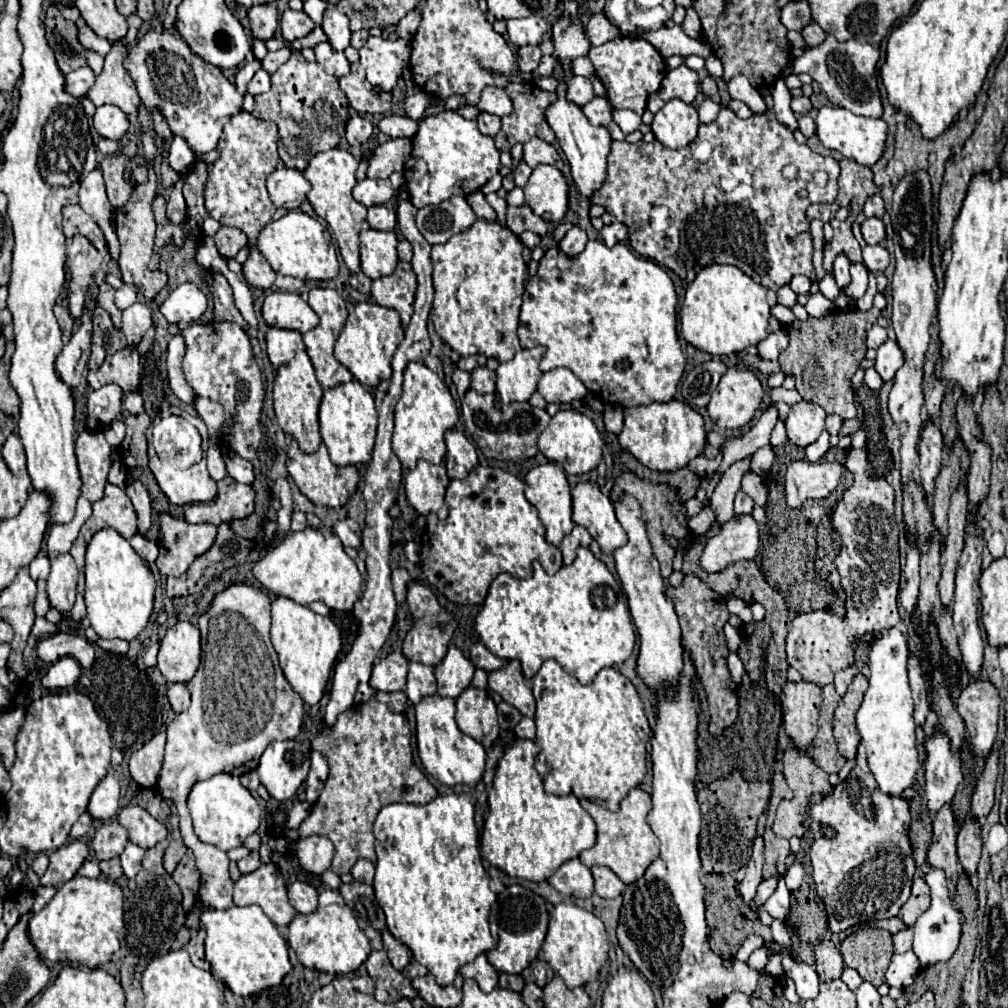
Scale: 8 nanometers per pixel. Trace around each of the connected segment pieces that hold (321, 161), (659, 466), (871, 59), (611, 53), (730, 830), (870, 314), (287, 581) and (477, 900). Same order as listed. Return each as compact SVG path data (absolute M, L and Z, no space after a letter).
M332 148L328 152L318 152L308 168L302 172L304 178L312 184L312 190L308 192L308 200L314 208L314 212L324 218L328 222L328 226L334 232L334 238L338 242L340 254L346 262L346 266L352 272L360 270L360 254L358 254L358 234L362 230L370 228L367 217L367 208L364 204L356 202L352 198L352 188L356 184L356 168L358 168L358 160L348 152L348 150L340 150L340 148Z
M672 400L668 404L654 402L624 410L624 430L618 440L622 448L632 452L644 466L660 472L674 472L702 452L706 430L702 416L686 404L678 400Z
M826 36L826 40L806 50L800 58L792 60L792 74L810 74L828 96L828 100L836 106L842 106L854 114L880 118L882 116L882 102L876 82L876 64L878 64L878 50L870 44L860 44L856 40L838 42L834 36Z
M612 38L600 46L592 46L588 58L596 68L596 76L602 80L608 100L614 108L628 108L642 116L646 110L646 100L652 92L658 92L660 82L666 76L666 62L662 54L644 38Z
M738 772L724 780L716 780L698 792L698 804L704 818L700 832L700 860L706 874L730 874L748 864L758 818L766 810L768 800L770 782L746 782Z
M832 310L822 318L808 318L808 320L794 320L786 332L790 336L788 348L780 354L780 368L786 376L794 376L796 390L806 402L816 402L826 410L826 414L838 414L842 420L856 418L854 408L854 390L850 388L850 376L858 370L860 360L866 354L866 330L876 322L878 310Z
M306 526L300 532L290 532L284 540L270 548L268 554L256 562L254 576L262 586L278 596L288 596L298 604L312 604L322 600L332 610L352 610L362 590L362 576L356 562L344 552L344 546L336 534L324 536L320 530Z
M448 794L448 796L436 796L432 802L428 804L388 804L384 806L374 822L374 836L376 836L376 876L374 876L374 894L380 904L380 908L386 914L386 922L388 922L388 930L390 934L400 940L402 944L406 944L412 954L414 960L424 964L428 968L430 974L436 976L436 982L440 986L448 986L454 982L460 966L472 962L478 954L484 954L488 950L494 948L494 940L490 936L488 930L488 914L490 914L490 906L496 900L496 894L490 890L490 876L486 874L482 862L480 862L480 852L478 852L478 830L474 824L474 803L467 794Z

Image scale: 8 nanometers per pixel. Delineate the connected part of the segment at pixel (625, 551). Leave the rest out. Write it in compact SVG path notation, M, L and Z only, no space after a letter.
M628 492L622 494L618 502L614 502L616 518L620 520L622 528L628 534L628 542L614 552L616 560L616 572L622 582L624 594L628 598L628 608L634 620L634 626L640 636L640 656L638 656L638 674L646 680L648 686L658 690L660 686L666 686L666 696L672 696L672 690L668 688L674 684L672 680L678 678L682 668L682 648L680 648L680 624L678 616L672 608L672 600L664 594L664 578L660 576L658 560L652 554L652 546L646 534L646 522L642 518L644 510L642 504Z

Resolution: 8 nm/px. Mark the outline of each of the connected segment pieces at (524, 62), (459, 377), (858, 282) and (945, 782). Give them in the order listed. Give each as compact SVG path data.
M522 46L518 50L518 66L522 72L534 72L540 58L542 58L542 52L538 46Z
M454 370L454 376L452 376L454 384L456 384L456 390L458 390L458 396L462 396L468 388L470 388L470 374L464 372L464 370Z
M862 262L852 264L850 276L852 276L852 282L848 284L848 288L846 288L844 292L846 292L848 296L852 296L854 300L858 300L860 296L864 296L866 288L868 288L868 268L864 268Z
M940 732L934 734L934 738L926 740L926 786L924 786L924 796L928 800L928 812L932 818L936 818L936 812L944 804L950 804L960 782L962 782L962 772L960 772L960 758L950 752L948 738Z

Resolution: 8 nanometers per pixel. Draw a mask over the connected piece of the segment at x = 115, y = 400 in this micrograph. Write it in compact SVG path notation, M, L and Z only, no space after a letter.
M106 384L100 390L90 392L86 404L86 428L98 432L100 428L108 426L120 414L122 406L122 388L116 384Z

